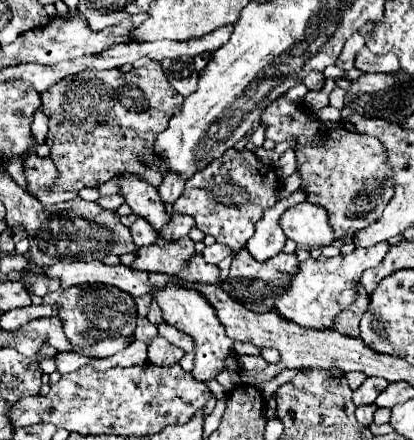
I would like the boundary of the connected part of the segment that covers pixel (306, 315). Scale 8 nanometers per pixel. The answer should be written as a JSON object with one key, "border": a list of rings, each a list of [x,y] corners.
{"border":[[[381,242],[381,244],[375,244],[371,248],[355,248],[347,256],[343,256],[343,254],[339,254],[335,258],[319,256],[317,260],[309,258],[307,262],[301,262],[301,270],[297,272],[297,278],[293,278],[293,286],[289,286],[289,290],[281,298],[277,298],[275,308],[281,312],[281,316],[285,316],[287,320],[291,320],[291,322],[295,322],[299,326],[317,328],[317,330],[319,328],[333,328],[335,316],[343,310],[343,306],[349,306],[349,302],[353,302],[353,288],[349,288],[349,286],[353,286],[367,268],[377,266],[383,260],[383,256],[387,254],[387,250],[389,250],[389,244]]]}

